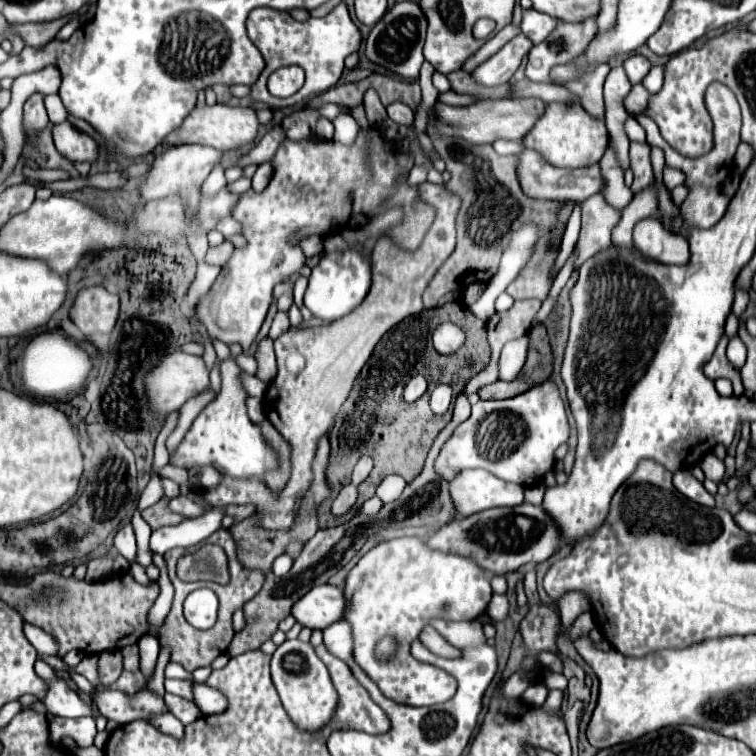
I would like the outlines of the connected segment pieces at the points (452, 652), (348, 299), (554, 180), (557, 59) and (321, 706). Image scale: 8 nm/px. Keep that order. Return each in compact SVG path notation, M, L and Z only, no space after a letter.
M425 627L419 635L419 641L435 655L443 655L443 657L459 657L461 651L455 649L453 645L449 645L433 627Z
M357 249L325 253L321 261L313 267L309 285L305 291L305 305L313 317L323 321L337 321L351 313L369 293L371 287L371 257Z
M527 149L523 157L519 157L519 177L523 191L529 193L529 197L535 199L569 199L569 201L583 201L595 193L603 193L605 189L605 179L601 175L599 165L583 167L583 169L557 169L549 165L541 153L535 149Z
M589 17L583 23L567 23L557 19L557 27L551 31L551 35L535 45L529 51L529 61L525 75L531 81L547 81L547 73L565 61L573 61L587 49L591 37L597 33L597 19Z
M293 639L279 645L271 657L271 677L281 697L283 709L301 729L307 729L307 731L321 729L333 717L333 711L337 705L337 693L331 683L327 667L317 657L315 647L311 643Z

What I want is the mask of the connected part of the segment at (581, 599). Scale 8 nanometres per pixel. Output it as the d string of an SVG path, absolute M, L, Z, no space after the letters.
M570 591L560 597L559 608L561 617L561 623L563 623L563 639L565 641L571 641L571 635L569 635L569 627L571 623L577 619L577 617L585 611L591 609L591 603L586 593L582 591Z

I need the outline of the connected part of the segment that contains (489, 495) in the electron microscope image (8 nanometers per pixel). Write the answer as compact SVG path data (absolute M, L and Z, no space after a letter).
M465 469L451 481L451 497L457 513L469 517L491 507L515 507L523 503L525 489L487 473L485 469Z

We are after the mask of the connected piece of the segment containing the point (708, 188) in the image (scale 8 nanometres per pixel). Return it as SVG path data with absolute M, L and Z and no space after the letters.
M711 83L707 93L705 93L705 99L707 99L707 111L713 119L713 149L709 153L705 153L703 157L697 157L697 159L689 159L681 153L677 153L675 149L669 147L669 143L661 137L659 129L657 129L657 123L647 117L647 115L637 115L635 119L639 121L639 125L647 131L647 141L655 147L661 147L663 153L665 153L665 165L671 167L671 169L679 169L687 175L687 181L685 185L691 187L691 193L689 197L683 201L681 205L681 213L683 213L683 225L695 225L699 229L709 229L709 225L715 225L723 213L725 213L725 205L729 205L729 199L721 193L721 181L731 175L734 170L734 155L738 144L740 143L740 130L742 125L742 116L739 103L735 101L735 95L725 87L725 85L719 85L719 83Z

